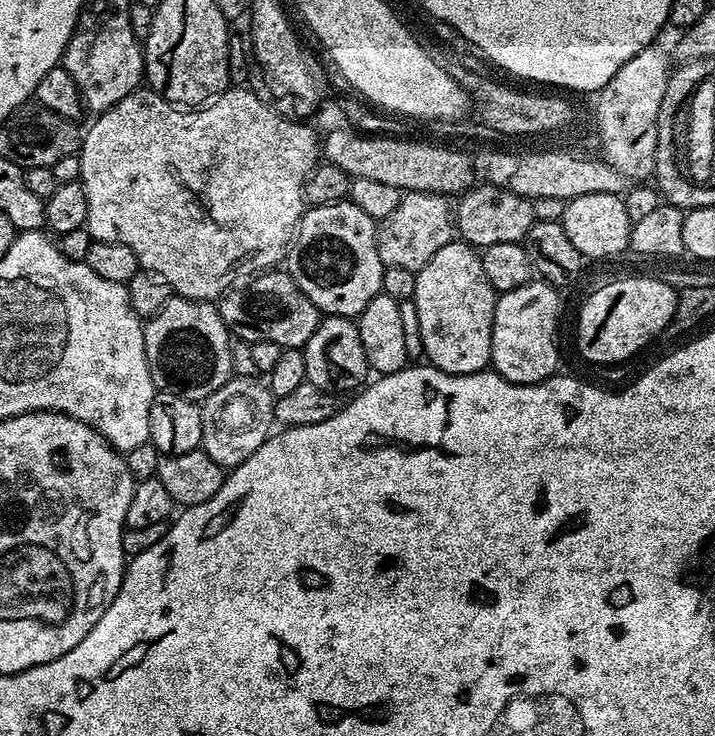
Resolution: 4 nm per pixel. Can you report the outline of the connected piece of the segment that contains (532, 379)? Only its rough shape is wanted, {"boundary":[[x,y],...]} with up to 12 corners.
{"boundary":[[533,278],[496,298],[491,367],[511,384],[557,371],[560,296]]}

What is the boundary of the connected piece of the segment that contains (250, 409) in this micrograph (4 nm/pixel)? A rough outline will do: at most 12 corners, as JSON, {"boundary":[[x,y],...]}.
{"boundary":[[233,375],[203,401],[202,451],[238,467],[274,428],[274,397]]}

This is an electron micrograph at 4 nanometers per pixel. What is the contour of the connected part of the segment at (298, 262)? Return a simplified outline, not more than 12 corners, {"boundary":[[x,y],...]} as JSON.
{"boundary":[[309,207],[286,271],[324,316],[381,295],[377,221]]}

